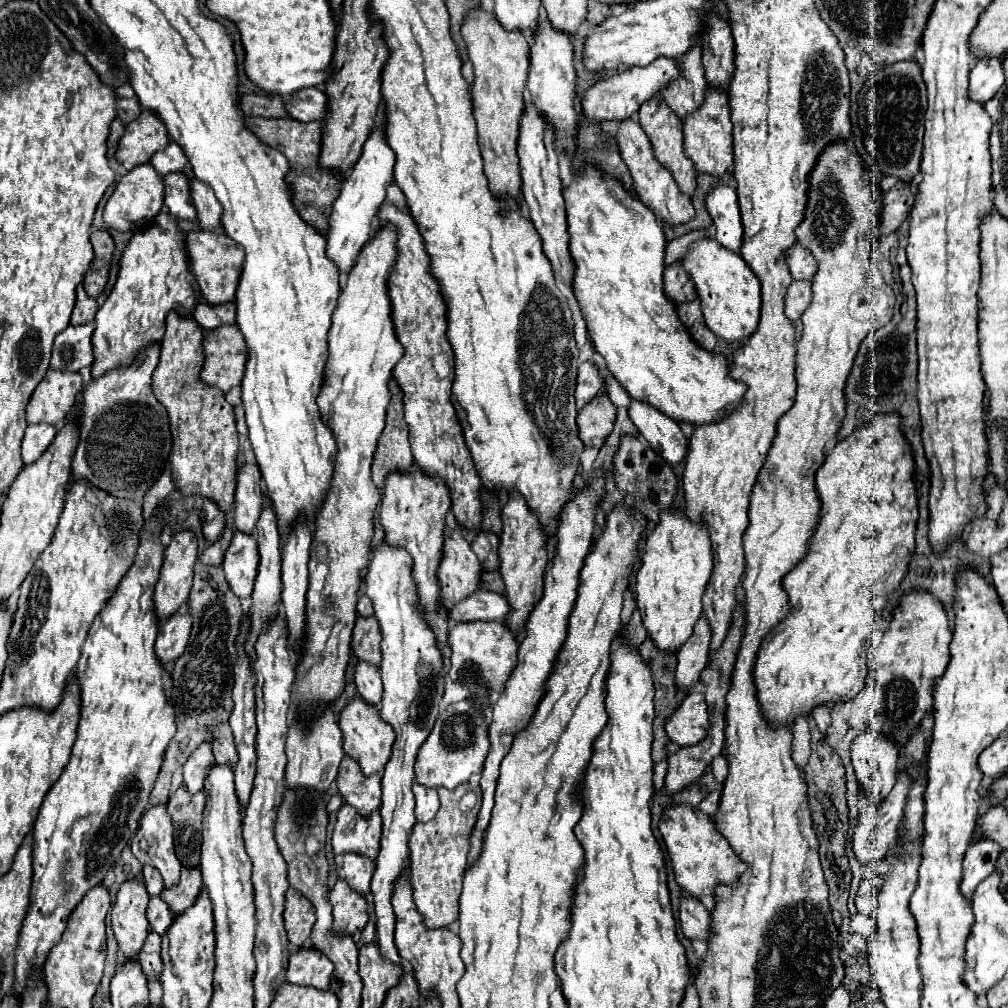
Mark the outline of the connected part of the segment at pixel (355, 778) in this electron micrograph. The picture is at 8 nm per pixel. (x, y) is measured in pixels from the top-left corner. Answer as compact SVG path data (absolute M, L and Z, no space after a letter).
M343 758L337 776L337 788L347 804L351 804L361 816L381 808L381 774L363 776L359 764L351 758Z

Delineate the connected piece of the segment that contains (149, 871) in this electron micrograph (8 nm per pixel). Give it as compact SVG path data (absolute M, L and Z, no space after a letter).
M143 866L143 882L151 896L157 896L163 892L163 880L161 880L161 874L157 872L157 868Z

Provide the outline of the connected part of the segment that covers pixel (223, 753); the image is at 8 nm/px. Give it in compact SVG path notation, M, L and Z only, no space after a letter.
M219 724L217 728L211 728L213 734L213 754L217 764L229 764L231 768L237 764L237 748L233 742L233 732L229 724Z

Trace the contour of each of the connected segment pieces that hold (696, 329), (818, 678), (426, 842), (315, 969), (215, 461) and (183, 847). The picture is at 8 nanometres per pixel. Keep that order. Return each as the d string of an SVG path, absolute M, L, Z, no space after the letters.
M693 300L693 302L685 302L677 306L677 314L681 316L683 324L689 328L691 336L707 350L713 350L717 344L717 336L707 328L703 312L701 312L701 300Z
M877 414L873 416L873 420L861 428L857 428L851 436L839 440L835 444L835 448L827 454L823 466L817 470L817 492L823 500L823 512L821 512L821 520L817 526L817 532L813 534L813 540L809 544L809 554L801 560L801 564L797 564L797 568L793 568L785 580L783 580L783 588L789 594L789 602L791 602L791 614L787 620L783 620L781 624L777 624L773 628L773 632L769 632L769 636L763 640L759 654L757 654L757 662L755 662L755 686L759 692L759 702L761 708L765 712L765 716L775 724L791 724L797 716L801 714L809 714L813 710L813 706L819 704L829 704L829 702L839 702L845 698L853 698L859 690L863 690L865 686L865 678L869 674L867 668L867 652L871 648L871 634L875 628L875 622L881 620L881 614L889 602L889 596L899 588L901 580L907 576L909 572L909 562L913 558L915 552L915 533L916 523L919 517L917 508L917 486L915 486L915 458L913 458L913 450L909 440L905 438L905 432L901 428L901 416L899 414Z
M465 784L453 792L447 788L439 788L441 808L431 822L417 822L413 826L413 834L409 838L409 852L411 852L411 888L413 900L419 912L425 918L427 928L441 928L449 926L457 920L459 912L459 892L461 882L467 866L467 856L471 850L471 834L477 824L479 808L463 812L459 808L461 796L469 792L471 786Z
M301 948L293 952L287 968L287 982L327 990L333 976L333 962L317 948Z
M175 310L169 312L163 342L161 360L153 374L153 392L167 408L171 420L173 482L183 494L203 494L227 512L233 504L237 484L239 436L235 408L225 400L223 392L207 386L199 376L205 362L203 328L191 314L181 316Z
M185 782L171 794L167 802L169 816L173 818L175 830L175 852L183 866L197 866L201 852L201 826L203 826L203 810L205 810L207 794L199 790L197 794L189 794Z

